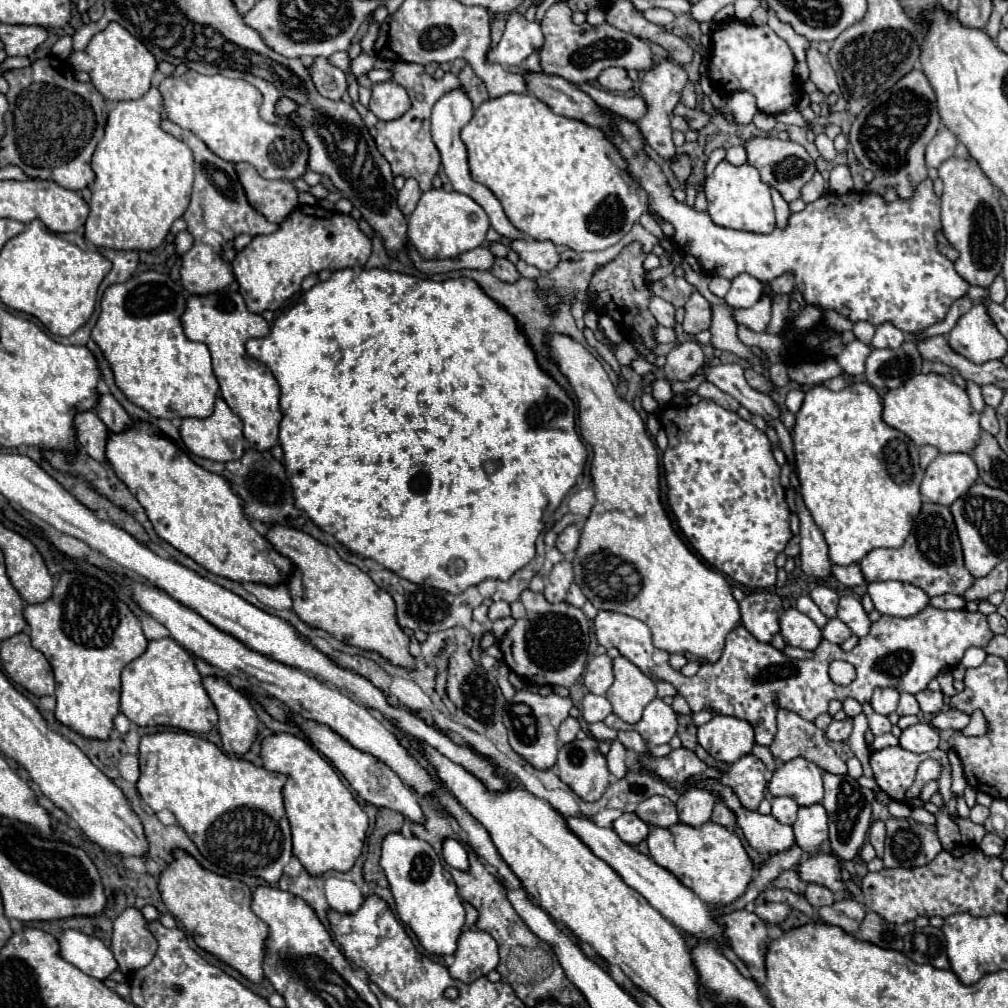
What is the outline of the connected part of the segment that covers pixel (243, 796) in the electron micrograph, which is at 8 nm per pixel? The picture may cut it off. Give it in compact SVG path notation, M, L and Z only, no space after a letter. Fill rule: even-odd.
M157 732L141 738L139 746L140 777L137 790L143 802L153 810L171 810L179 820L181 828L195 842L199 852L231 876L259 876L269 884L277 884L285 864L293 856L291 852L291 830L283 808L281 788L287 780L285 774L269 772L243 758L231 760L213 742L189 732ZM215 822L215 832L207 834L207 828Z

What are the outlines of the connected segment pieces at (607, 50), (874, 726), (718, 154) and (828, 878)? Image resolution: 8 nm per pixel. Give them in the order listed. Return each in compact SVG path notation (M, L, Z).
M557 2L545 12L545 16L541 20L541 30L545 36L545 44L541 48L543 72L555 74L569 82L579 84L579 82L595 80L601 70L611 68L611 66L621 66L625 70L631 70L631 68L647 70L653 66L651 50L641 38L637 38L629 32L623 32L607 22L599 24L599 26L591 26L585 22L579 26L573 22L571 16L573 16L573 12L565 2Z
M864 703L862 707L863 713L867 716L867 720L869 720L869 728L873 730L873 734L875 734L875 736L885 734L885 732L891 732L891 722L889 722L889 718L887 718L887 716L877 714L869 703Z
M725 148L713 150L711 156L709 156L709 160L707 160L707 166L705 166L705 176L709 176L709 174L713 172L713 168L715 168L723 158L725 158Z
M817 852L815 856L809 856L807 860L799 862L795 872L803 882L815 882L815 884L821 884L833 892L843 890L841 864L839 864L839 858L833 854Z

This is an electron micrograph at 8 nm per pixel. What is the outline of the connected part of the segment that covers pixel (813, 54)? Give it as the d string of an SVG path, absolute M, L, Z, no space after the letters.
M809 46L807 48L807 66L809 66L809 78L813 80L813 84L823 92L823 94L831 94L831 92L839 92L839 84L835 78L835 72L829 64L829 58L823 56L817 48Z

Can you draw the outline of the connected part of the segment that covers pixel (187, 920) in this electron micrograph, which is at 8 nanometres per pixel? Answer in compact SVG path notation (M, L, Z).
M175 848L171 856L173 862L169 862L159 876L159 892L167 910L183 922L187 932L193 934L197 946L239 970L251 982L259 982L263 978L261 962L267 924L263 924L263 920L259 920L251 910L251 888L241 880L205 870L181 848Z

